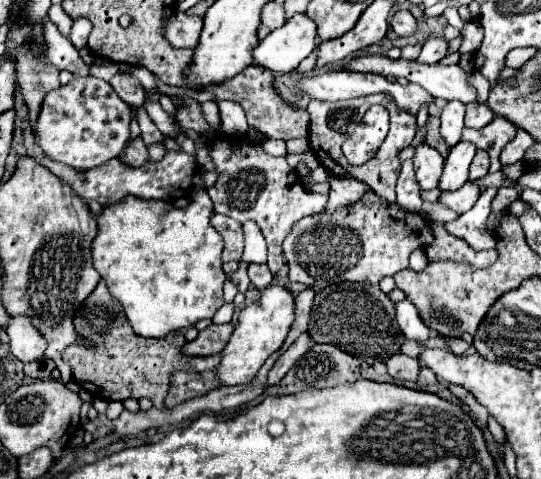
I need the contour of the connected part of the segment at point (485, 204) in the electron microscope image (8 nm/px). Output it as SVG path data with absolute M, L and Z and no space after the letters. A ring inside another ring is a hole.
M497 187L485 189L477 203L463 215L459 215L455 221L445 223L447 231L455 237L465 239L473 249L495 249L495 235L487 231L487 219L491 215L491 201L497 195Z

